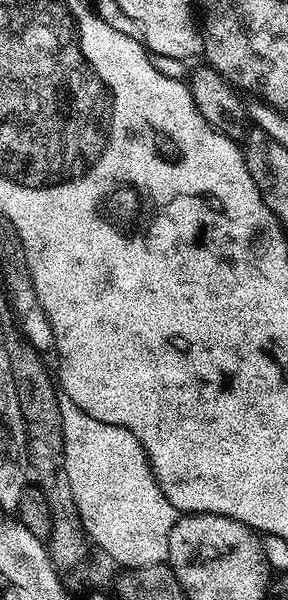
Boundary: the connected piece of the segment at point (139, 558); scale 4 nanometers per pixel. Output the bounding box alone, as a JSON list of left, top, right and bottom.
[62,412,178,570]

